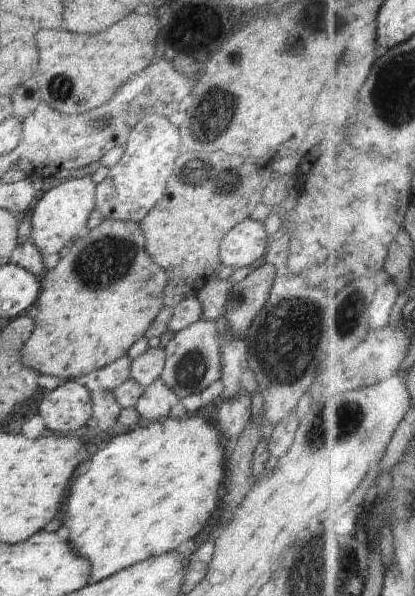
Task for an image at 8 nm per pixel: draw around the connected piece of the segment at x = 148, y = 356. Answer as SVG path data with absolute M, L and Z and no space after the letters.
M160 347L150 348L132 360L131 378L145 389L150 384L154 384L155 380L161 378L165 362L165 349Z

